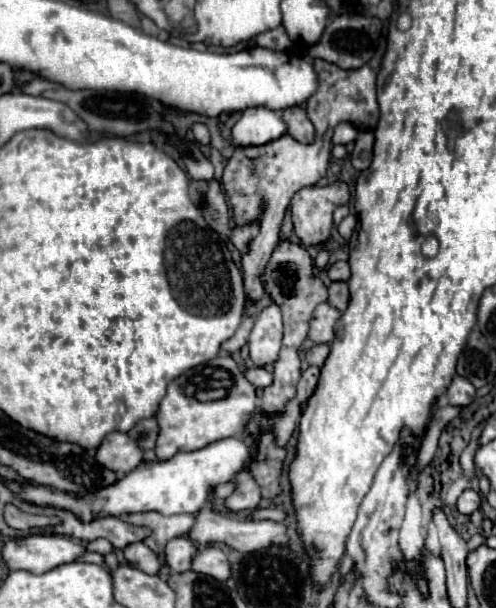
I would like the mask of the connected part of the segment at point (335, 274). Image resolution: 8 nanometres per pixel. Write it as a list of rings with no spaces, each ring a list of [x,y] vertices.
[[[337,261],[335,265],[329,265],[327,277],[331,281],[347,281],[349,279],[349,265],[345,261]]]

